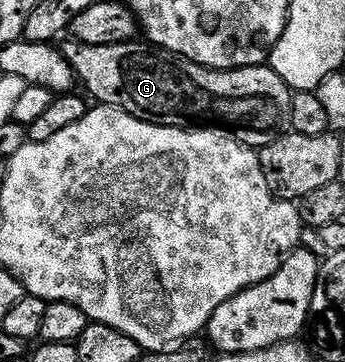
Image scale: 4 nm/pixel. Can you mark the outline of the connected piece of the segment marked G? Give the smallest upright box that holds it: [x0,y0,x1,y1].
[61,37,293,149]

